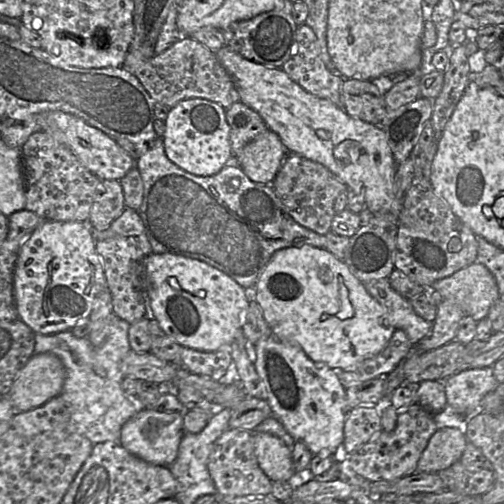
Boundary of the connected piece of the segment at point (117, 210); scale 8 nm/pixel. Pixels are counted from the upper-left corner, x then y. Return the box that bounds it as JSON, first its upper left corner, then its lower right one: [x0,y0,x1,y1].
[88,180,125,230]

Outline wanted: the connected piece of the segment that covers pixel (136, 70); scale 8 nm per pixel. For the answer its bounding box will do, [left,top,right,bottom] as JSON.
[123,36,240,109]

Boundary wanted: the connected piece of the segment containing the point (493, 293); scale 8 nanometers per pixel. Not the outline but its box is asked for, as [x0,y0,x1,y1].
[432,262,500,322]

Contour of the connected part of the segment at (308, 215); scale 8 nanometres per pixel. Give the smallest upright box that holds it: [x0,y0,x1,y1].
[271,154,348,235]

